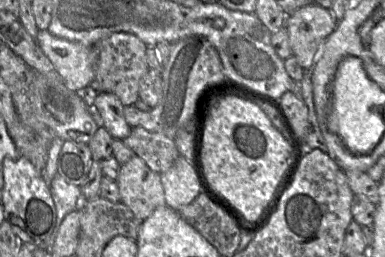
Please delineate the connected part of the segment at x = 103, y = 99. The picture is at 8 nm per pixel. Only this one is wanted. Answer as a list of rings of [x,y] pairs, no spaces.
[[[112,92],[98,93],[94,105],[102,118],[103,127],[115,139],[123,141],[127,138],[132,127],[124,116],[124,105]]]

